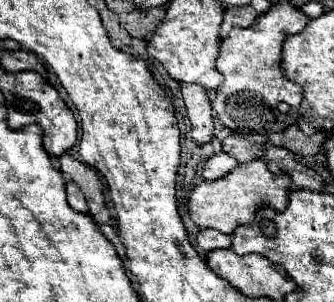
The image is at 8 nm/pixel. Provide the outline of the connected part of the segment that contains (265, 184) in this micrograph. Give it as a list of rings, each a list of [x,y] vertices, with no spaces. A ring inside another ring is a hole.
[[[254,160],[240,164],[228,176],[212,182],[202,182],[192,190],[190,196],[190,218],[200,228],[216,228],[224,234],[232,234],[240,224],[250,222],[260,206],[272,206],[274,210],[282,212],[288,206],[288,194],[292,190],[290,174],[272,174],[268,170],[266,160]]]

